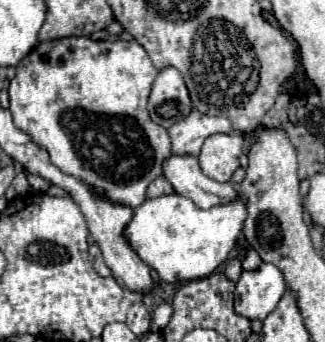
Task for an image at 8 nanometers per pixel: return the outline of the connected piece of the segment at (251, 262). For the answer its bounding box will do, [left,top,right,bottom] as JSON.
[240,241,262,269]

